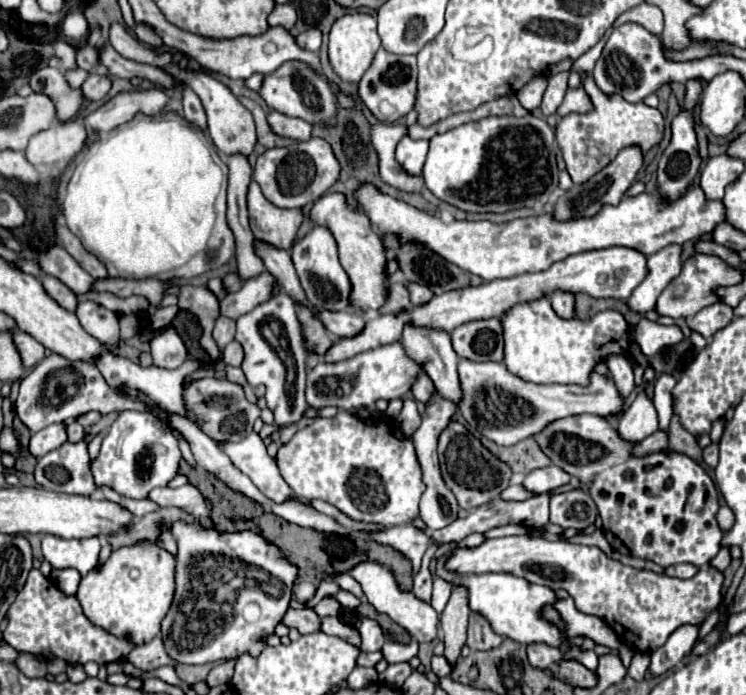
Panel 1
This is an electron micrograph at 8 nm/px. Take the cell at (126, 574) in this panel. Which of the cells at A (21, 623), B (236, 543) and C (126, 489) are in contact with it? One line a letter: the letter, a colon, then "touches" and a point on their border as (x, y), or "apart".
A: touches (101, 626)
B: touches (173, 595)
C: apart

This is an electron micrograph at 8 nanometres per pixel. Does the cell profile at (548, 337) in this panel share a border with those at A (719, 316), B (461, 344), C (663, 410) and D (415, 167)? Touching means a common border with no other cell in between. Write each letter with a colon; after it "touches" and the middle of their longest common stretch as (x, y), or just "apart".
A: apart
B: touches (502, 339)
C: apart
D: apart

